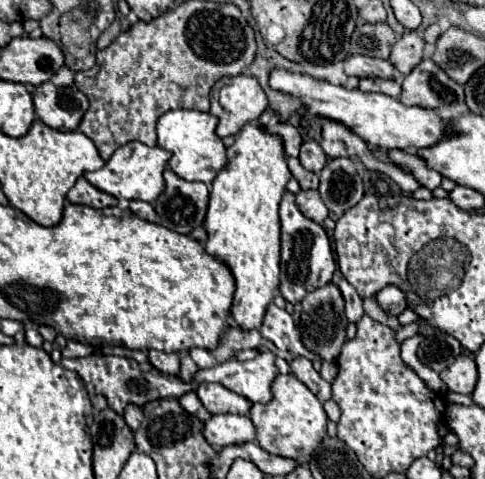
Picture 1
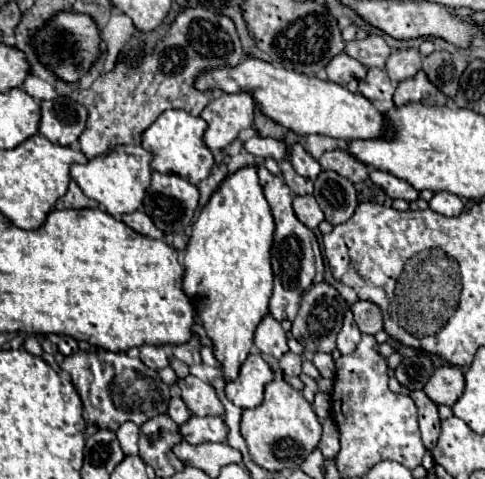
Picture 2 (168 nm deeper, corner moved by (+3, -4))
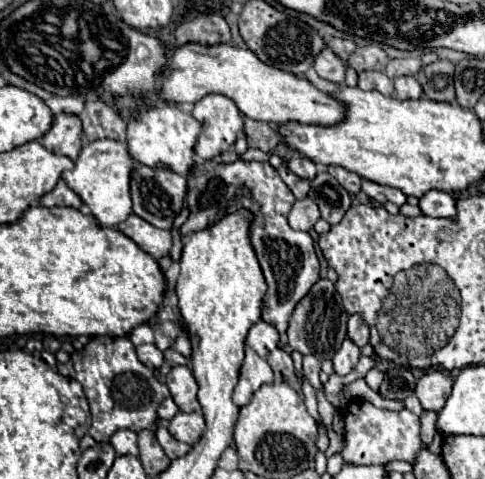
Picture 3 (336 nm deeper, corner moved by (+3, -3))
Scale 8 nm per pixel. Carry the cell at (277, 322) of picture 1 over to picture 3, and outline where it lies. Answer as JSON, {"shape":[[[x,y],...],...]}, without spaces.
{"shape":[[[258,321],[256,325],[252,325],[246,337],[246,345],[252,347],[260,357],[266,357],[270,351],[274,351],[278,343],[280,343],[280,337],[276,327],[266,321]]]}

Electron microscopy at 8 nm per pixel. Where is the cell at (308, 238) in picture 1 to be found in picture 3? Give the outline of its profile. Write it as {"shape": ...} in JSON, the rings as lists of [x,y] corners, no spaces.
{"shape":[[[234,161],[234,163],[198,163],[192,171],[192,179],[188,179],[188,195],[186,203],[190,205],[192,213],[188,221],[180,227],[182,235],[188,237],[190,233],[210,227],[222,219],[224,213],[236,211],[240,207],[250,209],[256,219],[252,225],[252,243],[264,271],[268,293],[262,307],[262,321],[274,325],[280,333],[280,345],[286,343],[286,329],[292,317],[296,303],[310,291],[310,287],[320,279],[320,263],[314,251],[314,241],[306,231],[294,231],[288,225],[288,213],[294,205],[294,195],[280,179],[278,171],[266,161]]]}

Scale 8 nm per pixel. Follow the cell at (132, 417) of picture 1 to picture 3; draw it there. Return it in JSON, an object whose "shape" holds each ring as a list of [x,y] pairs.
{"shape":[[[120,429],[110,439],[116,455],[138,455],[138,435],[130,429]]]}

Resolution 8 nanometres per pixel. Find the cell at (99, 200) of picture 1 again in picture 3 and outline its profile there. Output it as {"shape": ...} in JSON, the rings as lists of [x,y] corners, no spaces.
{"shape":[[[60,181],[50,193],[46,193],[40,203],[44,207],[56,207],[56,205],[66,205],[66,207],[74,207],[74,209],[82,209],[84,201],[80,199],[78,193],[74,193],[64,181]]]}

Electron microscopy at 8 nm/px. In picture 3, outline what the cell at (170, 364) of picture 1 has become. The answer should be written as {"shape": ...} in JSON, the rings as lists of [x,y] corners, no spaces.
{"shape":[[[138,345],[136,353],[138,353],[138,359],[152,369],[158,369],[164,363],[164,353],[156,345]]]}

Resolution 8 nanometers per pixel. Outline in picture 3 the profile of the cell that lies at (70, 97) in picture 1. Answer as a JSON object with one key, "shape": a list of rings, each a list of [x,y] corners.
{"shape":[[[58,113],[52,119],[52,127],[40,139],[40,143],[58,155],[76,159],[82,149],[82,121],[72,113]]]}

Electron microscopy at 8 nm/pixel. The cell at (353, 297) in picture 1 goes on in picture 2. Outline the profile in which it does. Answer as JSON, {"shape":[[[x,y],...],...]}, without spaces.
{"shape":[[[348,310],[346,318],[344,318],[344,326],[342,326],[338,340],[336,340],[336,348],[340,350],[340,354],[350,354],[358,346],[358,340],[360,340],[360,330],[352,320],[352,312]]]}

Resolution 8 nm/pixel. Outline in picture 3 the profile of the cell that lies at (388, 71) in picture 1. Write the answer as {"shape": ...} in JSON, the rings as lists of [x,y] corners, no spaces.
{"shape":[[[324,49],[322,55],[318,55],[318,59],[314,61],[314,69],[322,79],[328,79],[334,83],[342,83],[346,75],[346,63],[330,49]]]}

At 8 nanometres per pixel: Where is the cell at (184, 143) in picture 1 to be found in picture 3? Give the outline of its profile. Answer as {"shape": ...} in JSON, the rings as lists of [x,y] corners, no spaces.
{"shape":[[[162,103],[150,111],[146,111],[140,121],[128,123],[128,151],[134,161],[148,167],[168,167],[174,173],[188,177],[194,163],[194,145],[202,131],[202,123],[198,123],[192,115],[182,113],[176,105]]]}

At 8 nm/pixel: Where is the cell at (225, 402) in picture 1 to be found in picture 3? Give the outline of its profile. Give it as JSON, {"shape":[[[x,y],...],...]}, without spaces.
{"shape":[[[174,365],[166,377],[166,385],[172,393],[172,399],[180,407],[180,411],[184,411],[184,413],[190,413],[190,411],[200,413],[202,411],[202,407],[198,403],[198,395],[196,395],[198,383],[196,383],[192,369],[182,367],[182,365]]]}

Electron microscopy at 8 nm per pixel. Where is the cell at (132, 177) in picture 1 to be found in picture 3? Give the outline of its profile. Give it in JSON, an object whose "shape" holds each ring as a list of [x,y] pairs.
{"shape":[[[100,139],[84,145],[80,157],[76,159],[76,167],[62,173],[62,179],[74,189],[82,201],[90,207],[92,215],[98,219],[102,227],[116,227],[132,215],[132,199],[130,199],[130,175],[134,171],[134,159],[128,153],[128,145],[112,139]]]}

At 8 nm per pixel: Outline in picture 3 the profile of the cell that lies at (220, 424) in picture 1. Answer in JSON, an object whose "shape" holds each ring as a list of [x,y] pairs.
{"shape":[[[182,411],[170,421],[170,427],[168,427],[168,431],[178,441],[184,441],[190,445],[204,435],[204,429],[206,429],[206,421],[202,413],[182,413]]]}

